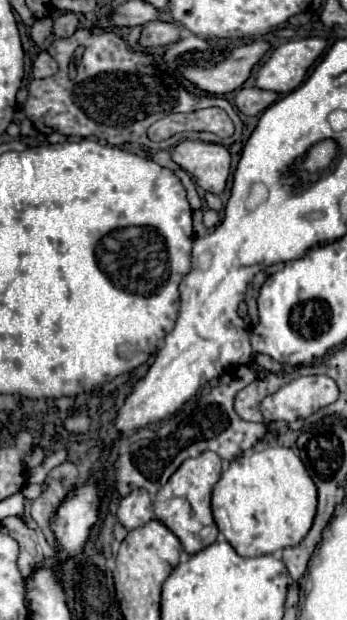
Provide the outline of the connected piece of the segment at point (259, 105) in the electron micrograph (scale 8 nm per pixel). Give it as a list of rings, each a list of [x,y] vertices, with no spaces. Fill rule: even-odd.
[[[242,88],[234,100],[236,108],[246,116],[256,116],[274,102],[276,102],[276,94],[268,90],[260,90],[260,88]]]

